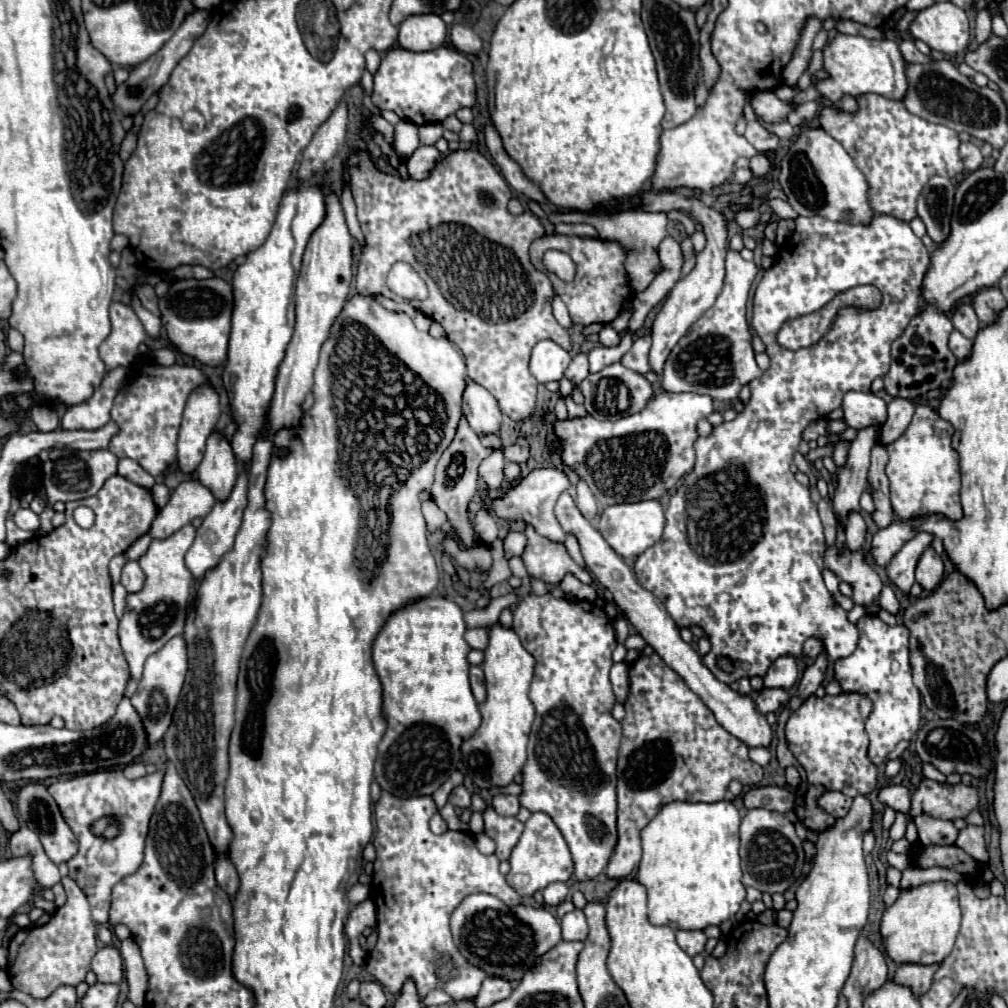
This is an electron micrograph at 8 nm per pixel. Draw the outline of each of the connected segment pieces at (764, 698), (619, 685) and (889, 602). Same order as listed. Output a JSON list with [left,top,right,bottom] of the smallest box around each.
[[755,688,789,714],[611,662,629,704],[879,585,899,616]]

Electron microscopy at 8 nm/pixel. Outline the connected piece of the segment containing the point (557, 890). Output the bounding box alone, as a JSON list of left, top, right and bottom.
[543,882,569,906]

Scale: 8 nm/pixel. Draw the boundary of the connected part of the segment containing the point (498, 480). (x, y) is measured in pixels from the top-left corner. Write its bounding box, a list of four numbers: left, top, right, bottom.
[479,450,505,492]

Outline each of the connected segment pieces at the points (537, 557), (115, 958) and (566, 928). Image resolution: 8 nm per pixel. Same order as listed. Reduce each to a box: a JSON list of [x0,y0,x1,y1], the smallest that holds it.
[[521,540,591,584],[91,946,123,984],[561,910,587,942]]

